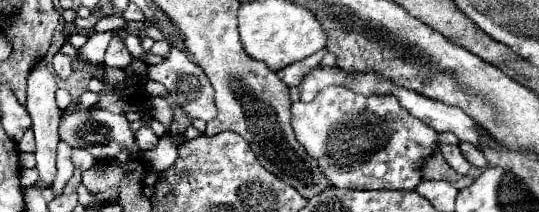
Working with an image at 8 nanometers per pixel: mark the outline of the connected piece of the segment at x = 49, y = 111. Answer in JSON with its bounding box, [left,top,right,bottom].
[26,60,62,186]

